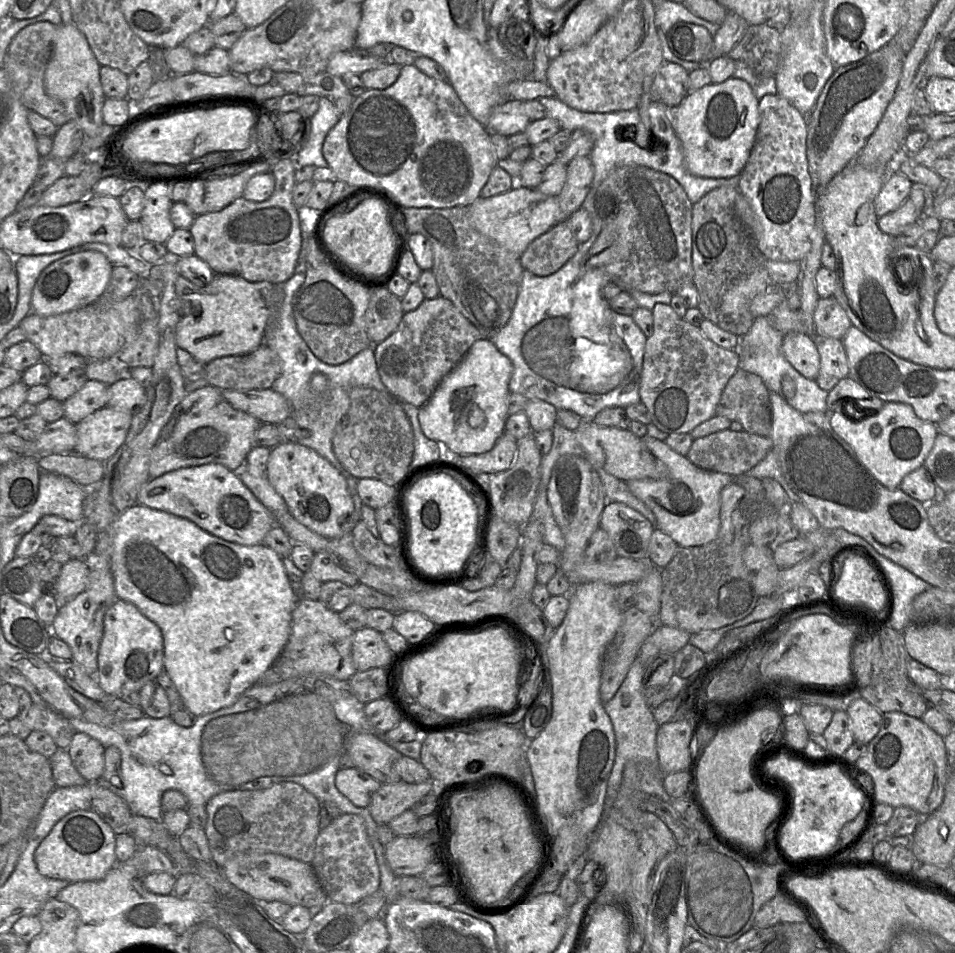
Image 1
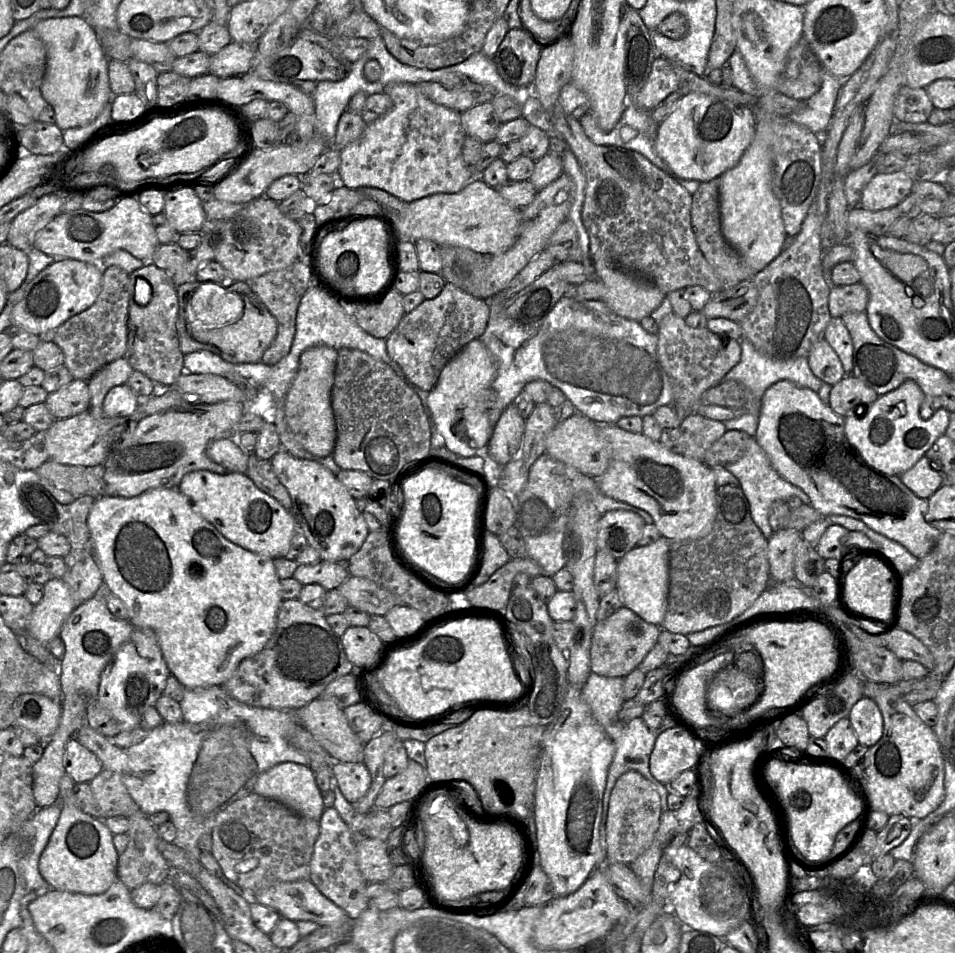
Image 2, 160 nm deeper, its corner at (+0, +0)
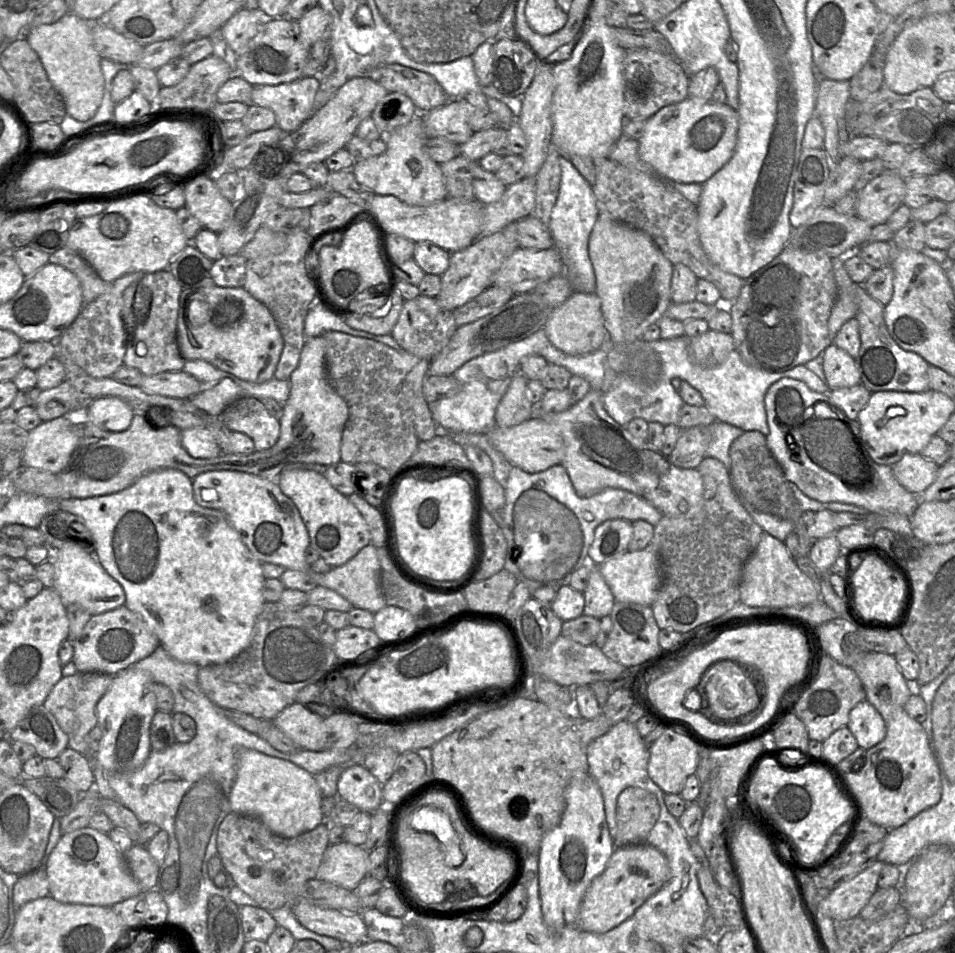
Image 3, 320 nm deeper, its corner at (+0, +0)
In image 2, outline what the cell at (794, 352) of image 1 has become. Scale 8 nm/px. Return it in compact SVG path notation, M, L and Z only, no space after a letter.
M824 339L814 345L807 360L813 374L831 386L846 376L838 355Z

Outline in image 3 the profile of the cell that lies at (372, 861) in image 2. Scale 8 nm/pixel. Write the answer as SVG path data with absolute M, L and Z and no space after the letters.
M342 842L326 848L315 879L354 890L368 874L366 851L361 846Z

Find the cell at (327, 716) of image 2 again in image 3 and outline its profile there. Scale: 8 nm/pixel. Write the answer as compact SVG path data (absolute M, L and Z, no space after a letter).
M294 702L286 706L272 719L272 722L299 748L308 751L322 751L326 749L327 743L324 719L302 704Z

